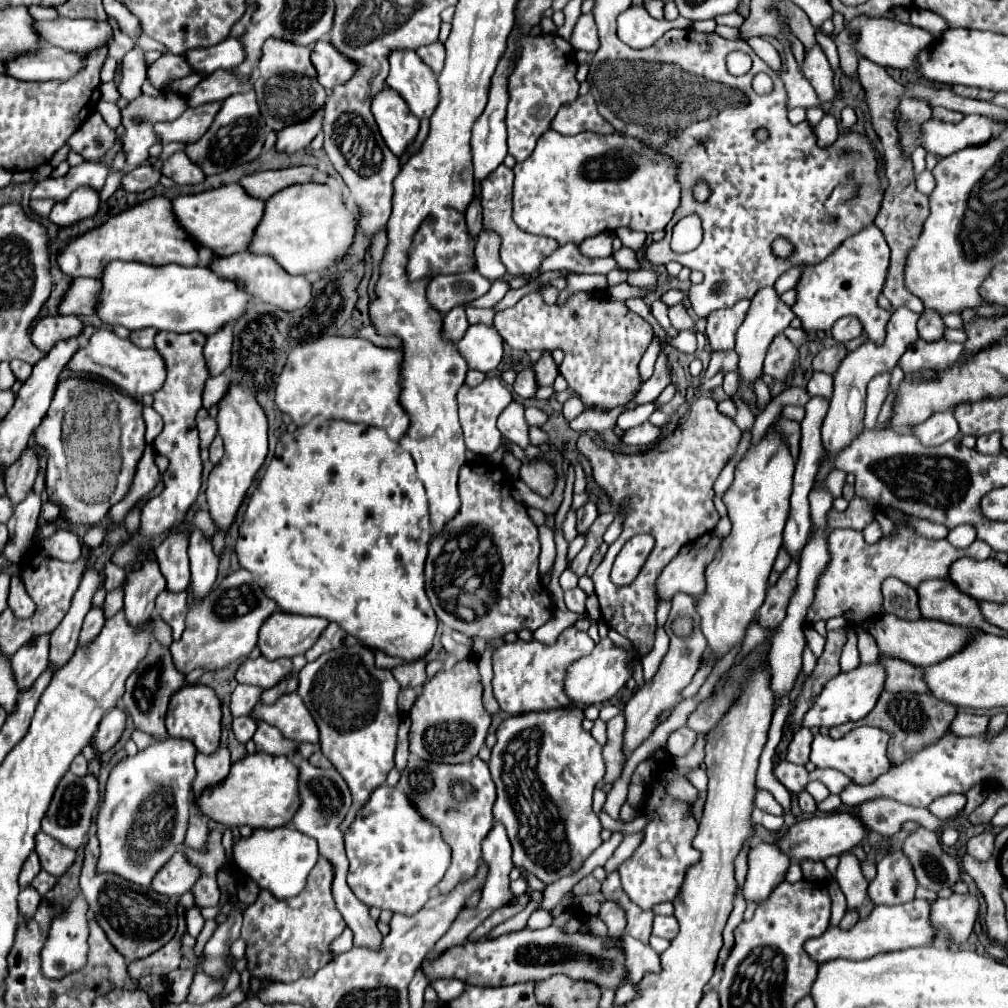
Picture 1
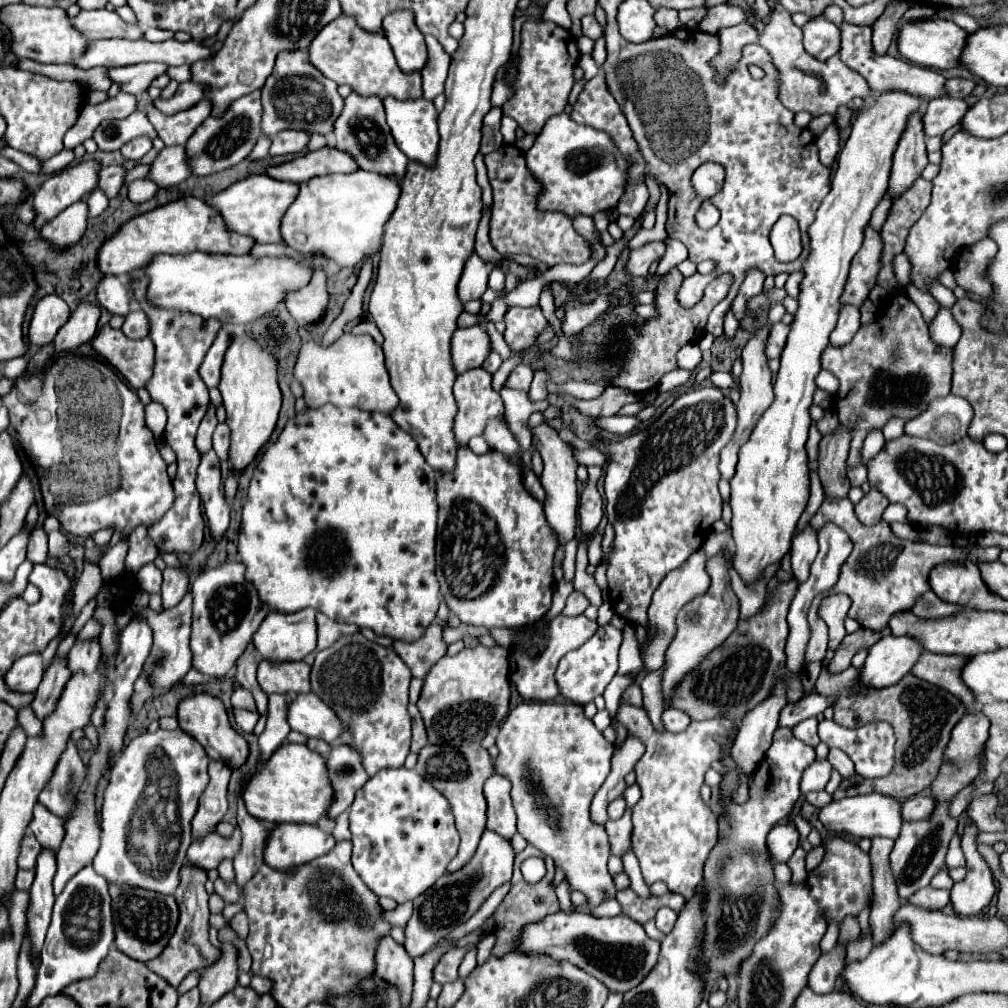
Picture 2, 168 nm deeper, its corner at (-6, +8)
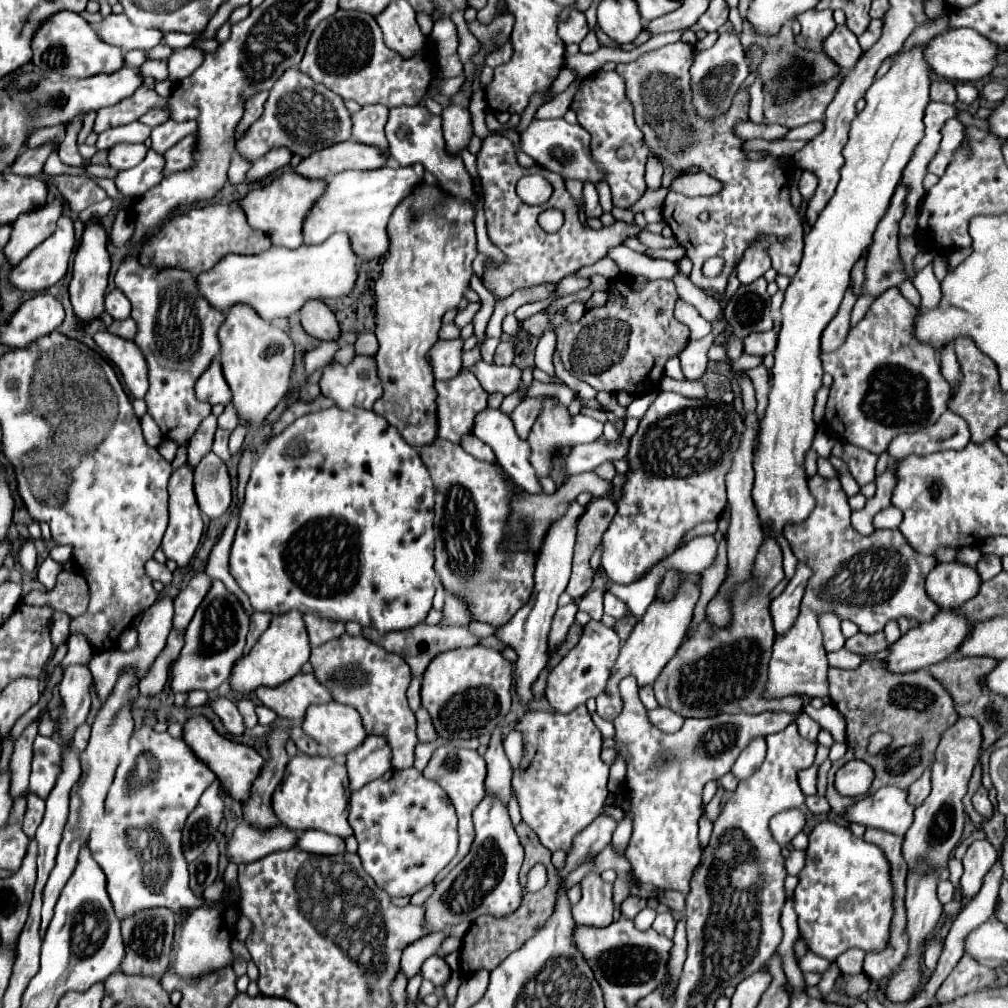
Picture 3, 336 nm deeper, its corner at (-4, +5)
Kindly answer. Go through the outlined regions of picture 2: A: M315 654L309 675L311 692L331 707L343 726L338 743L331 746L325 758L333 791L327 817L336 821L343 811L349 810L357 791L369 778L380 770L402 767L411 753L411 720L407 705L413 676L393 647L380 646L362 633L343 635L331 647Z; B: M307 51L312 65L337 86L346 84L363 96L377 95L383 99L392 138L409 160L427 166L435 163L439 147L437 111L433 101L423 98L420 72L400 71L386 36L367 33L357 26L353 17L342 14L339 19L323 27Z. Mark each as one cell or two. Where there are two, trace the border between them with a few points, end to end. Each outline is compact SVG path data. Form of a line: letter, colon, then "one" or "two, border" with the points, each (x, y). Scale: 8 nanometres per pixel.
A: two, border (338, 743), (349, 745), (356, 752), (359, 756), (360, 765), (369, 777)
B: two, border (422, 97), (397, 98), (388, 95), (383, 100)

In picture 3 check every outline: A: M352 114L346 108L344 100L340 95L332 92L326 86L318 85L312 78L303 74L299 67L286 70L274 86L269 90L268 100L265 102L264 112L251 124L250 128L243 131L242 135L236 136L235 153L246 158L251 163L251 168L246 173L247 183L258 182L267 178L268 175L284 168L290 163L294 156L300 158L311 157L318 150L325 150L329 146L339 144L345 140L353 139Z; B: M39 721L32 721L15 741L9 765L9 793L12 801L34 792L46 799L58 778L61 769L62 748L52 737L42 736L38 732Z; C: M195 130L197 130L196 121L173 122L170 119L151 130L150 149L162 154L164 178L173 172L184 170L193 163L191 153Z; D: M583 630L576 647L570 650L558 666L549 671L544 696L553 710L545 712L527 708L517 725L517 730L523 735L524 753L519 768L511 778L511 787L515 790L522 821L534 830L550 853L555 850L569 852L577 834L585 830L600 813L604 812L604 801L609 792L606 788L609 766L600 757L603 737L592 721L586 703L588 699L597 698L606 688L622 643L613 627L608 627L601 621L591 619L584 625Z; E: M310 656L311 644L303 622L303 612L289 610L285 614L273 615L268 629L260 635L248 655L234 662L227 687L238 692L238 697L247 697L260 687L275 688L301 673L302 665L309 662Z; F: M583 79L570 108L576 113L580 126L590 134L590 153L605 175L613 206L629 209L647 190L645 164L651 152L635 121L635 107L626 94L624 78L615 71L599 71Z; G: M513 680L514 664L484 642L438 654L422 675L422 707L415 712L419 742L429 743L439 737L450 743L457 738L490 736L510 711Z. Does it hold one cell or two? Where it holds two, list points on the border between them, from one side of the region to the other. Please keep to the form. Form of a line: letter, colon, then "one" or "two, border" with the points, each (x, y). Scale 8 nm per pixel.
A: two, border (293, 154), (284, 148), (273, 148), (251, 163)
B: two, border (38, 733), (32, 743), (32, 756), (28, 777), (29, 790)
C: two, border (194, 135), (188, 134), (182, 137), (161, 153)
D: two, border (585, 704), (581, 703), (567, 713), (552, 710)
E: one
F: one
G: two, border (422, 707), (429, 714), (437, 736)

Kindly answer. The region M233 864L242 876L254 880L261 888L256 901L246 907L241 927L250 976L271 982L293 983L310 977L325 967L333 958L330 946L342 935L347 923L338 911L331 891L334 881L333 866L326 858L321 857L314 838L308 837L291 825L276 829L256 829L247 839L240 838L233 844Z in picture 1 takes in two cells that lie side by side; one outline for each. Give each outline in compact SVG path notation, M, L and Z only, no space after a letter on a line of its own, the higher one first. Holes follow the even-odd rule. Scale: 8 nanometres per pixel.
M291 825L256 829L247 839L240 838L233 844L233 864L236 870L242 876L254 880L261 889L272 892L280 901L294 897L304 889L308 875L320 857L314 838Z
M320 857L298 895L280 901L272 892L261 889L256 901L246 907L241 927L241 937L246 943L247 970L251 977L293 983L316 974L332 960L330 946L347 928L334 902L333 881L333 866L326 858Z

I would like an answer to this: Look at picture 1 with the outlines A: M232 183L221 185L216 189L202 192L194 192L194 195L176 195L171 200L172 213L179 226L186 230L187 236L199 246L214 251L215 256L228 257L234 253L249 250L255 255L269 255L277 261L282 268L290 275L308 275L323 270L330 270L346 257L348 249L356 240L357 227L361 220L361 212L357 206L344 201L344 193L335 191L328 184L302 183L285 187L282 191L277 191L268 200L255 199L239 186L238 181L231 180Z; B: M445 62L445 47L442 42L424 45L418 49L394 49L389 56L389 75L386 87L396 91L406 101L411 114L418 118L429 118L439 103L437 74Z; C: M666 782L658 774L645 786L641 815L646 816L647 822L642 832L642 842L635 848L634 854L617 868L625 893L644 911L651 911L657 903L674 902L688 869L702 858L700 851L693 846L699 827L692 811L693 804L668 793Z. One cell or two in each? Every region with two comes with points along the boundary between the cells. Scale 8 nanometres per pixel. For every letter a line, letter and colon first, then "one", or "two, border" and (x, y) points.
A: two, border (266, 200), (264, 212), (254, 229), (254, 234), (248, 245), (249, 249)
B: two, border (415, 50), (419, 58), (436, 74)
C: one

